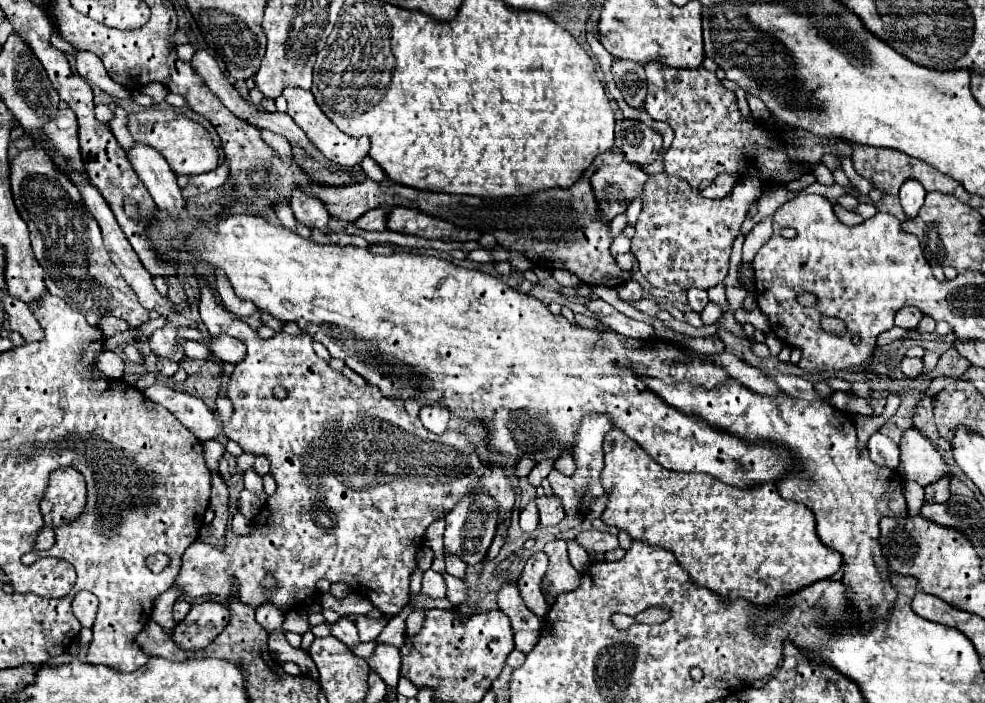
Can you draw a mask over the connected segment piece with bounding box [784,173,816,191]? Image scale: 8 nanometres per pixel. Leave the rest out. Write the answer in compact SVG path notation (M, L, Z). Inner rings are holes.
M812 173L810 174L804 174L804 176L801 176L800 178L789 182L784 187L790 191L800 191L804 188L808 188L811 184L816 182L816 179Z

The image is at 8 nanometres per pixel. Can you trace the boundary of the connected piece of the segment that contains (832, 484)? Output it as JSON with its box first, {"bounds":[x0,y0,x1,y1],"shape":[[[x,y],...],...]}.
{"bounds":[644,378,908,622],"shape":[[[646,378],[644,382],[666,404],[678,408],[680,412],[700,416],[708,424],[712,424],[714,428],[722,428],[726,432],[732,432],[734,436],[738,436],[746,442],[768,440],[768,442],[776,442],[776,444],[790,448],[790,452],[800,460],[802,472],[796,472],[794,476],[790,474],[782,482],[776,482],[778,492],[784,496],[784,500],[794,500],[794,502],[802,502],[804,506],[808,506],[816,516],[816,534],[818,534],[818,538],[822,538],[822,544],[826,544],[828,548],[838,550],[838,554],[842,554],[842,566],[844,566],[842,582],[850,588],[850,604],[858,612],[858,620],[870,620],[870,622],[872,620],[886,620],[890,608],[894,608],[896,590],[890,584],[892,572],[890,572],[888,560],[884,558],[884,554],[880,550],[878,522],[884,516],[904,518],[908,514],[906,500],[902,494],[904,478],[896,470],[876,466],[870,460],[868,452],[864,452],[864,456],[860,456],[856,428],[854,428],[852,418],[846,412],[842,412],[834,406],[828,406],[828,404],[822,404],[822,402],[796,400],[790,396],[776,396],[776,398],[760,396],[744,386],[738,386],[738,384],[724,384],[724,386],[718,386],[712,390],[704,390],[704,388],[694,388],[690,384],[676,384],[676,386],[664,384],[658,378]]]}

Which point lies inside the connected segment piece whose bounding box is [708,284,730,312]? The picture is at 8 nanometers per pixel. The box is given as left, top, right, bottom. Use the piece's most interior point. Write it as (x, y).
(717, 295)

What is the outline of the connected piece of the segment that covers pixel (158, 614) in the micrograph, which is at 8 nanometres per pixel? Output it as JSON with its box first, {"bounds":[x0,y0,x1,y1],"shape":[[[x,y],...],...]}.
{"bounds":[152,588,180,630],"shape":[[[170,588],[166,594],[158,596],[158,600],[154,604],[154,610],[152,610],[152,620],[158,622],[162,628],[172,630],[176,626],[176,622],[172,618],[172,606],[178,600],[178,596],[180,596],[178,588]]]}

